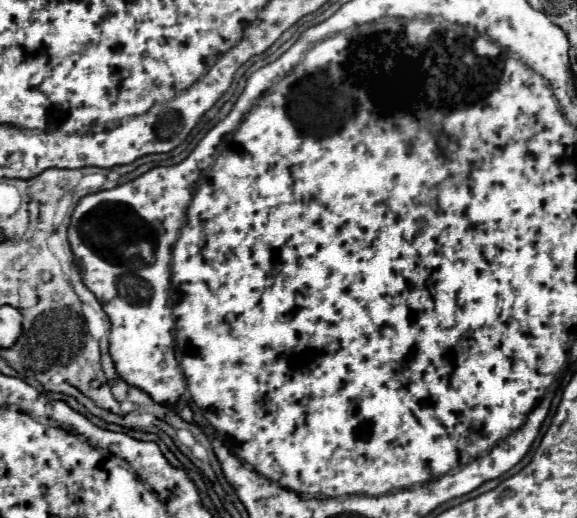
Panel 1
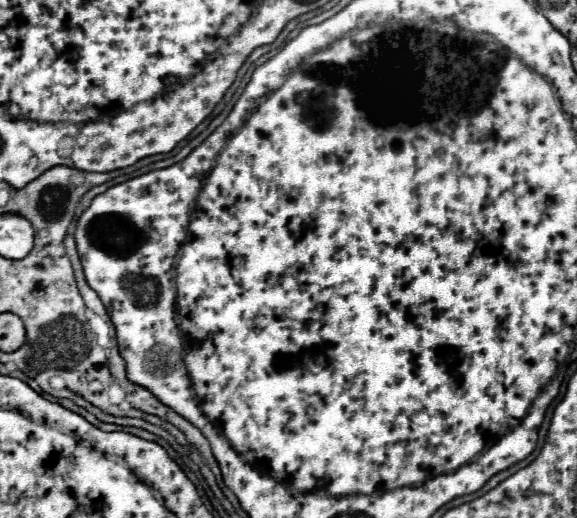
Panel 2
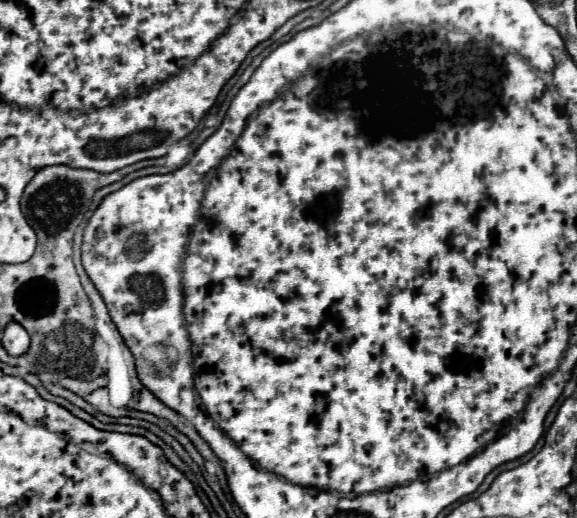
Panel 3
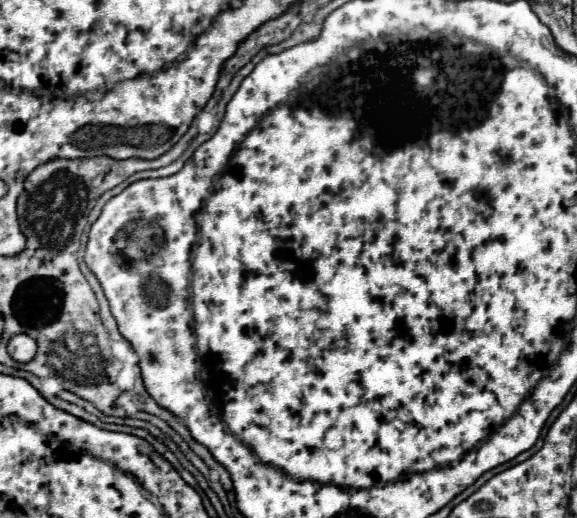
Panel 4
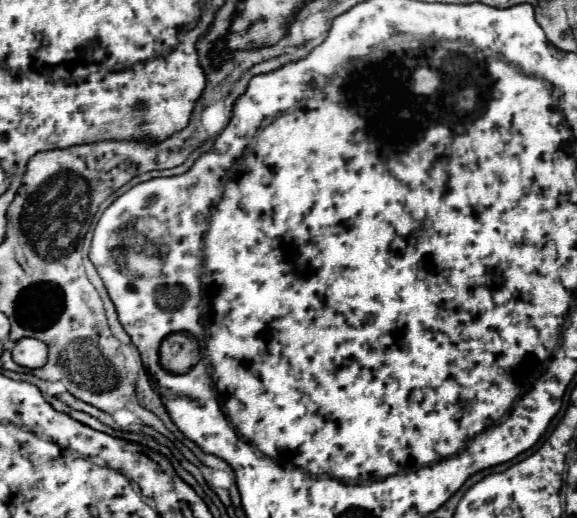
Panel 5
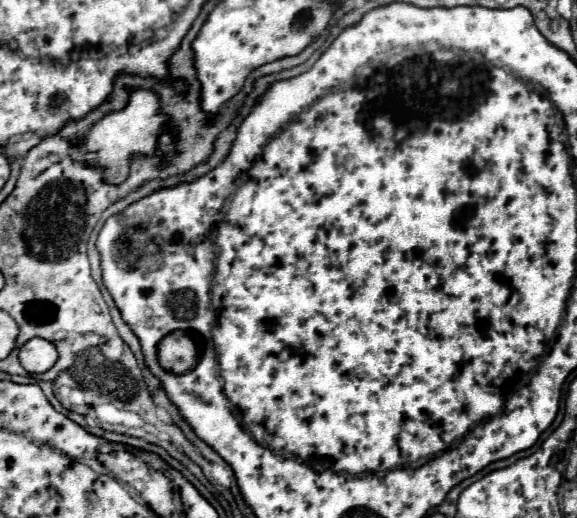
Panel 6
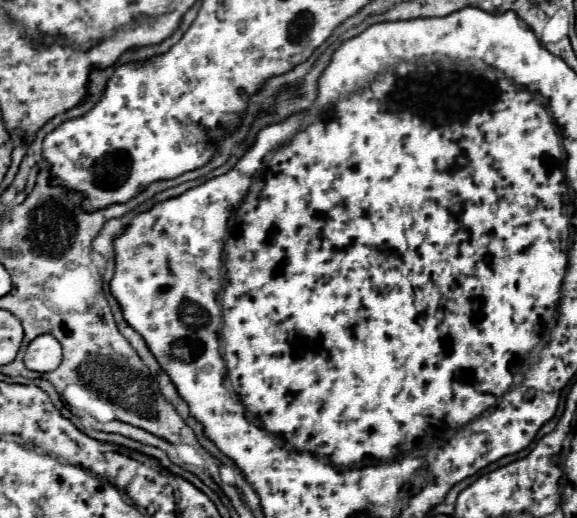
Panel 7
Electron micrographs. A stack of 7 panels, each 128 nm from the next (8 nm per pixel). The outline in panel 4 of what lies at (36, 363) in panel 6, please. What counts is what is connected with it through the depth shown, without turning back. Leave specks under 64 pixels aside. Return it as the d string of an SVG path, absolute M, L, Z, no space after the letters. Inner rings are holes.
M16 334L8 342L8 354L18 364L26 364L28 360L34 360L34 356L36 356L36 340L32 340L26 334Z

